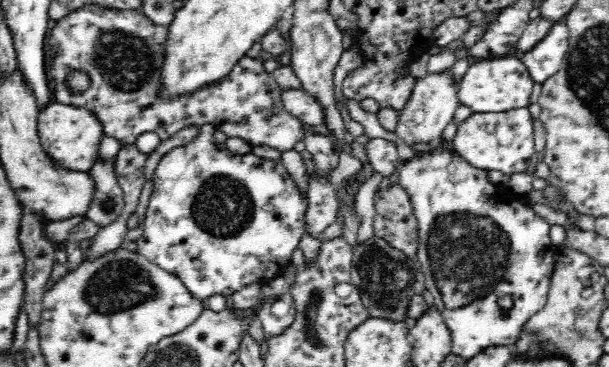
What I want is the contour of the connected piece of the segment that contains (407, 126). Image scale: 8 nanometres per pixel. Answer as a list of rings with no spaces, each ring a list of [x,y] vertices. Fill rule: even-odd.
[[[450,69],[436,74],[427,74],[416,80],[408,104],[399,112],[396,134],[406,144],[428,143],[442,136],[442,131],[454,118],[456,108],[460,106],[458,87]]]

